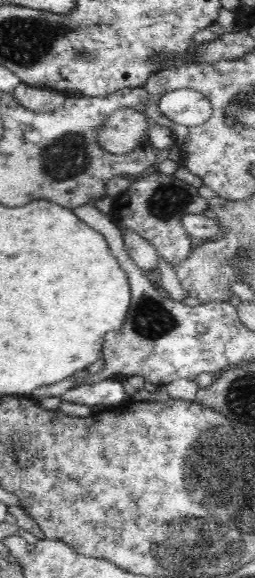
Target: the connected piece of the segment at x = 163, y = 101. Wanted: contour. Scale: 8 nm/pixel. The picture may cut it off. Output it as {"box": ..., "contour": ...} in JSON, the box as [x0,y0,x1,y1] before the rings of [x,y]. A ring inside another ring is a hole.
{"box":[157,88,213,128],"contour":[[[189,88],[164,93],[158,100],[157,109],[170,120],[190,128],[203,125],[213,113],[212,104],[206,95]]]}

